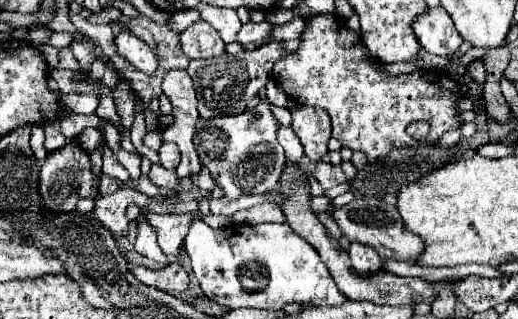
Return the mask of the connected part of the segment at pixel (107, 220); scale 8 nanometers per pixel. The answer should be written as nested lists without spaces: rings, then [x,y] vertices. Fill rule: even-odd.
[[[132,187],[118,189],[106,197],[96,199],[96,215],[102,221],[102,225],[112,231],[114,234],[127,236],[129,220],[126,219],[126,209],[130,203],[138,205],[144,209],[146,205],[152,202],[160,204],[165,202],[164,198],[152,198],[144,193],[138,193]]]

